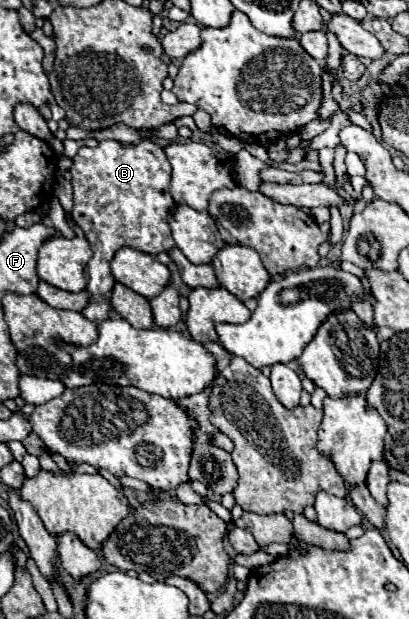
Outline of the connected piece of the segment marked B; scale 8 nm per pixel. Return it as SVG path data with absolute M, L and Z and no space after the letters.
M102 140L98 146L82 146L72 158L72 186L74 186L74 208L72 218L82 228L90 242L92 258L88 262L90 282L86 290L94 296L90 308L82 314L88 320L102 322L110 316L106 296L114 282L110 274L110 260L122 246L132 246L142 252L160 254L174 246L170 226L166 224L174 200L170 196L170 162L164 150L152 142L142 140L138 144L120 144L116 140Z

